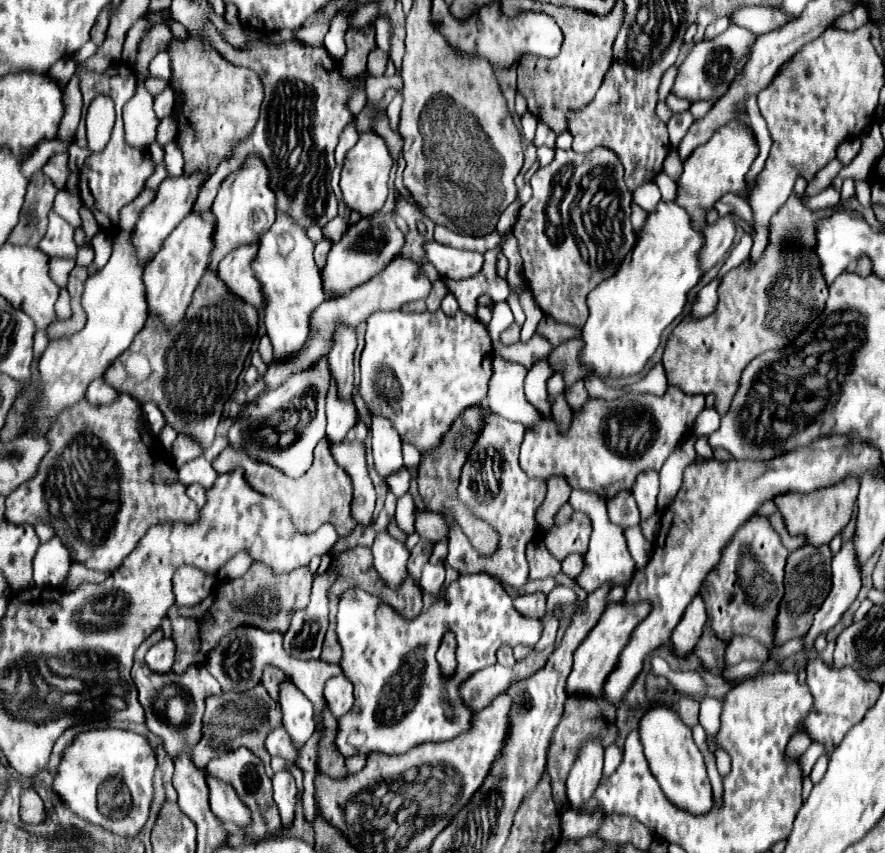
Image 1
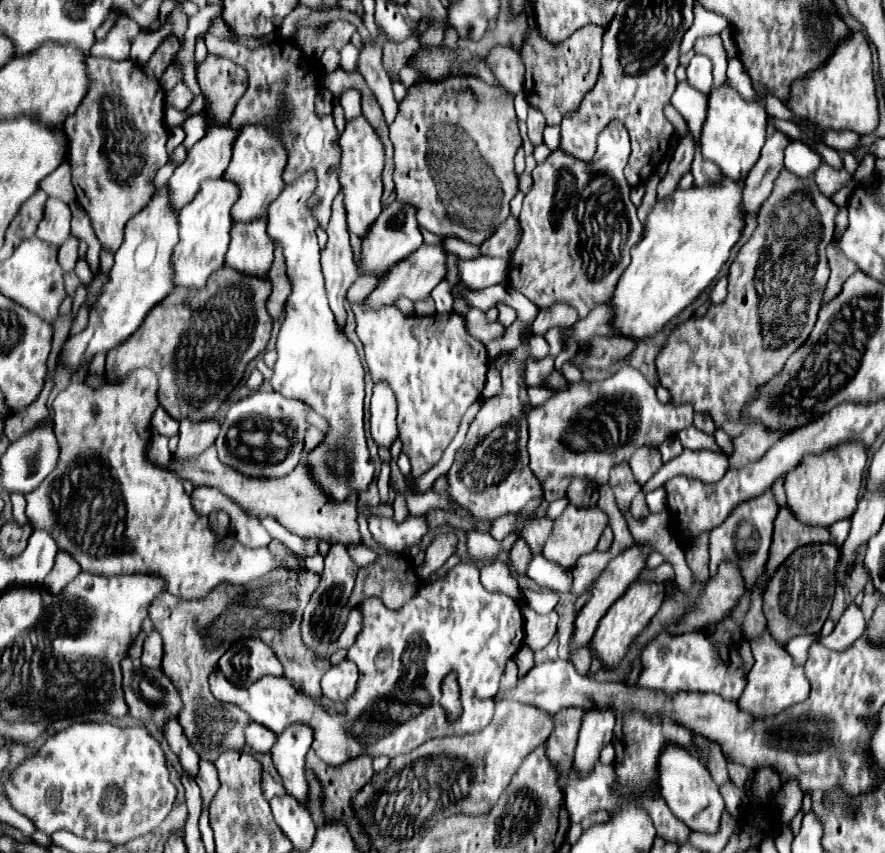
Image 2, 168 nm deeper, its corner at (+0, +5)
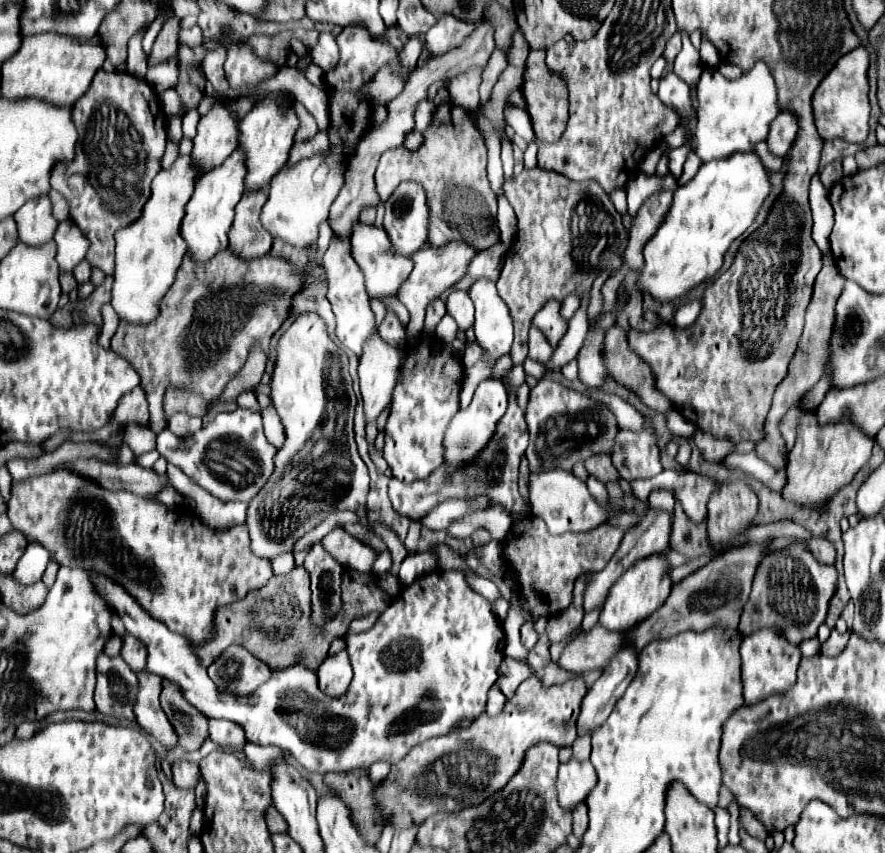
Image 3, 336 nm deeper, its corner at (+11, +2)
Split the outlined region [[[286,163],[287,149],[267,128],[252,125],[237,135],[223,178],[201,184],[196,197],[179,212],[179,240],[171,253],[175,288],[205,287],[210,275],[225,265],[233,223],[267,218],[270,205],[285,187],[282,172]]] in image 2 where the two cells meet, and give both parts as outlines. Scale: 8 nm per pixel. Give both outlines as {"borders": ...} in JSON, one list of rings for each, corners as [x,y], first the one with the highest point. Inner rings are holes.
{"borders":[[[[252,125],[246,127],[233,143],[232,158],[223,179],[237,187],[237,198],[231,208],[233,223],[250,222],[253,219],[267,218],[268,209],[277,199],[285,184],[282,172],[287,163],[287,149],[267,128]]],[[[223,178],[201,184],[196,197],[179,212],[179,240],[171,253],[175,288],[201,289],[210,275],[225,265],[225,255],[233,227],[231,208],[236,202],[237,187]]]]}

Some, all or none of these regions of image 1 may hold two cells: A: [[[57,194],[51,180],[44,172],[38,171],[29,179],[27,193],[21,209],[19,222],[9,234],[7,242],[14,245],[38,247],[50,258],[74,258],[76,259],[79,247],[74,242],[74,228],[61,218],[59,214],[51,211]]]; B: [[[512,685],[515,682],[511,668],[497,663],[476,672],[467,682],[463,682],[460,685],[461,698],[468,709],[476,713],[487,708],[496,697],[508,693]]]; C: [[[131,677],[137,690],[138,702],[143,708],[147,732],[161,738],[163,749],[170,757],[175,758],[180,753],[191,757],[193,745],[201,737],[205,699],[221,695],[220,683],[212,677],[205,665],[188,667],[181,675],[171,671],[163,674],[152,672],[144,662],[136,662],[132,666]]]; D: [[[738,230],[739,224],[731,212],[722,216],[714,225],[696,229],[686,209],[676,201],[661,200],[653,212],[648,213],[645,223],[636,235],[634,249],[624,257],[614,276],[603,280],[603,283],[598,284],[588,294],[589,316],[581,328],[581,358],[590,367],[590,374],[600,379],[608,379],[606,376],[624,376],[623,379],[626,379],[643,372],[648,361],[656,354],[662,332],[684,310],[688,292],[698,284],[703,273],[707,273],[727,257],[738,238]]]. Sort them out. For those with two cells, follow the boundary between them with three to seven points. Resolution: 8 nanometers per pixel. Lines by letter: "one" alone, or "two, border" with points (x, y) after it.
A: two, border (51, 211), (47, 215), (46, 228), (37, 246)
B: one
C: one
D: two, border (703, 229), (704, 244), (699, 257), (703, 272)

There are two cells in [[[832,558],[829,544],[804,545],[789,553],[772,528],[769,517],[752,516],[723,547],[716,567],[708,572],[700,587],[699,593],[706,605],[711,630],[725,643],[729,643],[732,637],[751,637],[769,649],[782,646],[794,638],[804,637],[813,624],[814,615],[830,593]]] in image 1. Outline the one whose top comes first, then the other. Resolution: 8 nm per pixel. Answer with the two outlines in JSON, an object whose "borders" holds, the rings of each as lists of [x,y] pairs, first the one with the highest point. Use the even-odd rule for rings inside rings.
{"borders":[[[[752,516],[744,523],[723,547],[721,558],[712,568],[700,587],[700,594],[706,605],[711,630],[725,643],[732,637],[751,637],[773,647],[773,620],[776,619],[778,605],[784,594],[784,568],[789,555],[788,549],[781,544],[778,533],[772,528],[769,517]]],[[[829,544],[804,545],[789,553],[784,568],[784,594],[773,620],[773,646],[782,646],[794,638],[804,637],[810,630],[814,615],[822,607],[831,590],[831,561],[833,552]]]]}

